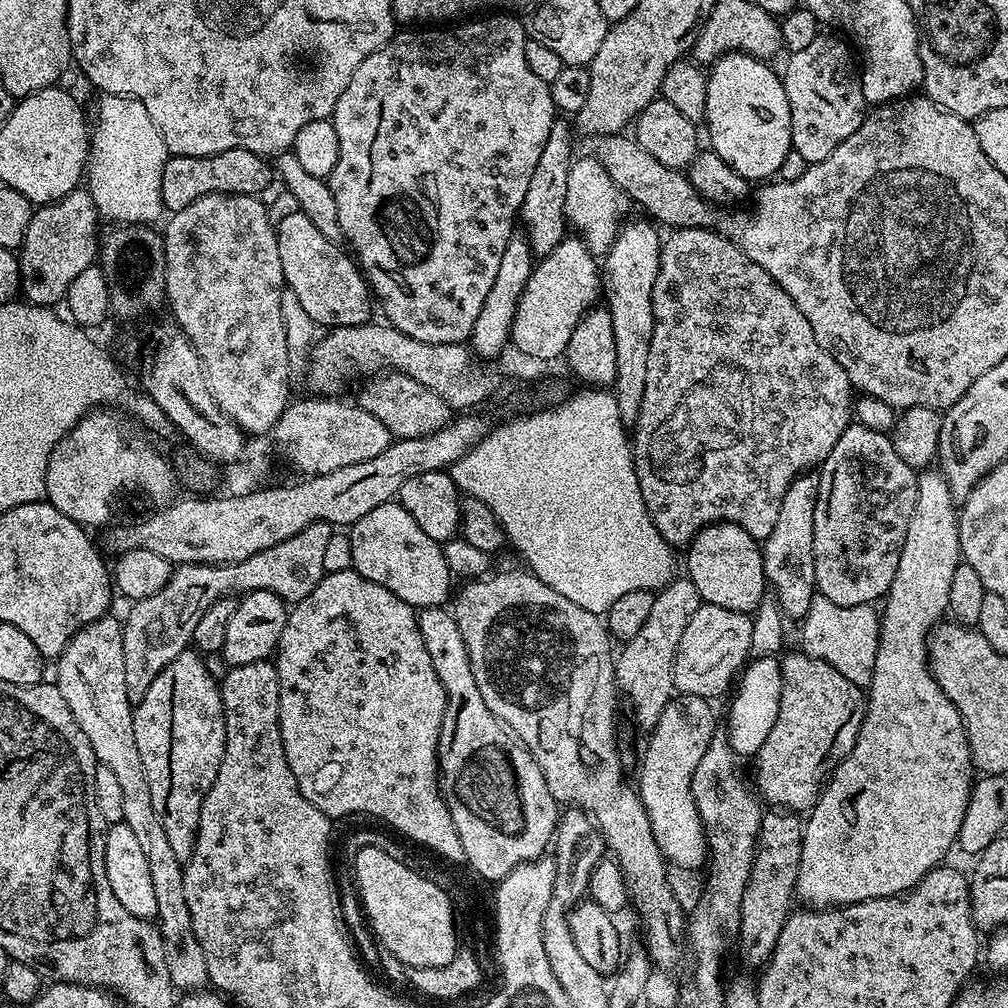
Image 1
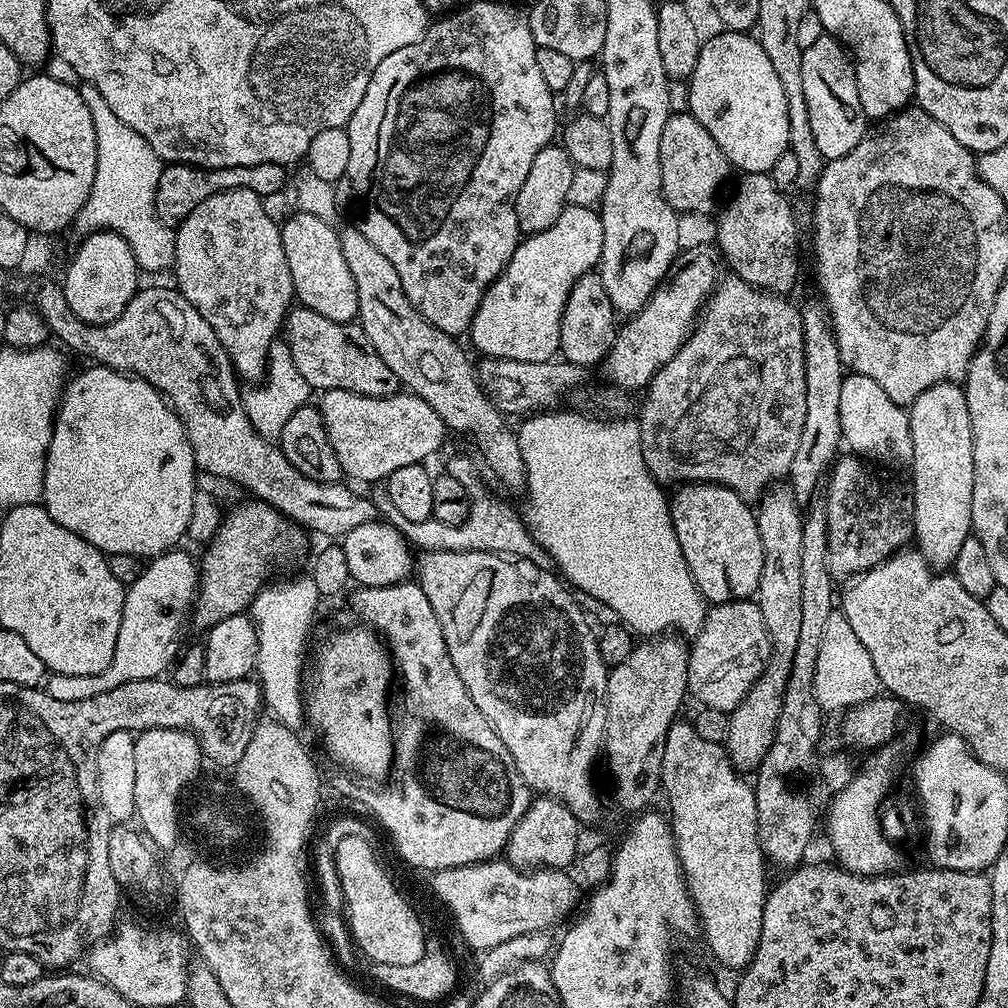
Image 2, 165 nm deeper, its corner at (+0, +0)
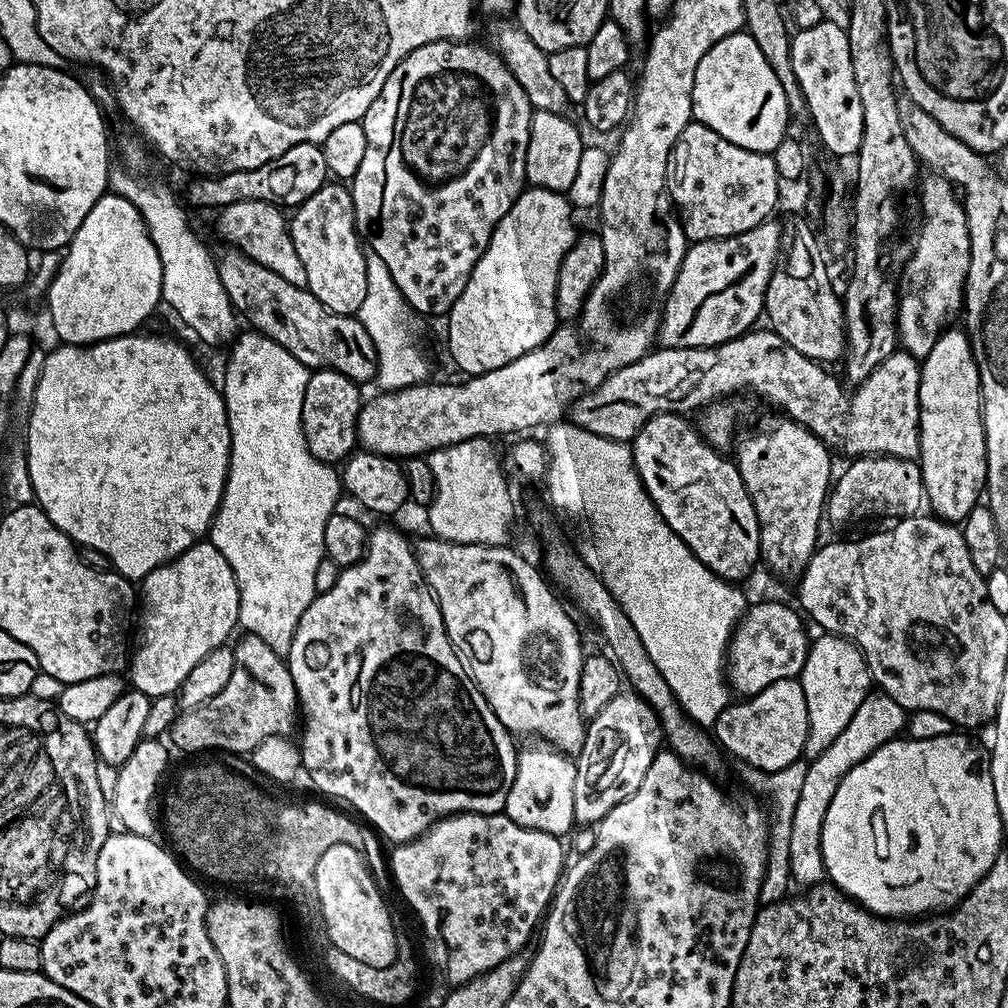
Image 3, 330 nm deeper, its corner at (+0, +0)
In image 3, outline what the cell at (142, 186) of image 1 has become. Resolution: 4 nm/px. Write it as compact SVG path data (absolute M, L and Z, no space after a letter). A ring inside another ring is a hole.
M120 168L111 169L110 188L115 195L134 202L138 214L142 214L146 222L150 238L158 250L158 258L162 258L163 303L169 304L176 311L177 318L202 343L212 348L220 348L228 343L231 345L238 336L238 313L226 294L226 286L222 286L214 256L208 253L207 246L196 237L183 206L176 201L175 194L166 185L147 184L136 177L139 175Z

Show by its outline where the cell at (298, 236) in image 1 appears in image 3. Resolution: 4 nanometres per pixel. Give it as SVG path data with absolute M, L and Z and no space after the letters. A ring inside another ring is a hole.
M340 182L323 184L291 213L290 231L294 250L306 269L308 291L334 314L355 316L366 298L366 258L365 245L356 231L351 191Z

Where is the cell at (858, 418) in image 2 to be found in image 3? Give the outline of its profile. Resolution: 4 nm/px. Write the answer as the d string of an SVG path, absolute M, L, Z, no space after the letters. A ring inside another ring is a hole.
M867 456L857 457L856 459L853 459L849 464L851 465L843 472L842 476L840 477L839 475L835 479L831 490L829 491L828 503L826 505L826 518L828 522L831 521L838 526L844 526L846 524L862 522L865 520L865 518L880 518L882 516L890 518L889 520L897 520L903 519L906 516L917 515L921 511L926 497L924 494L924 483L922 482L920 466L916 460L896 459L893 456Z

